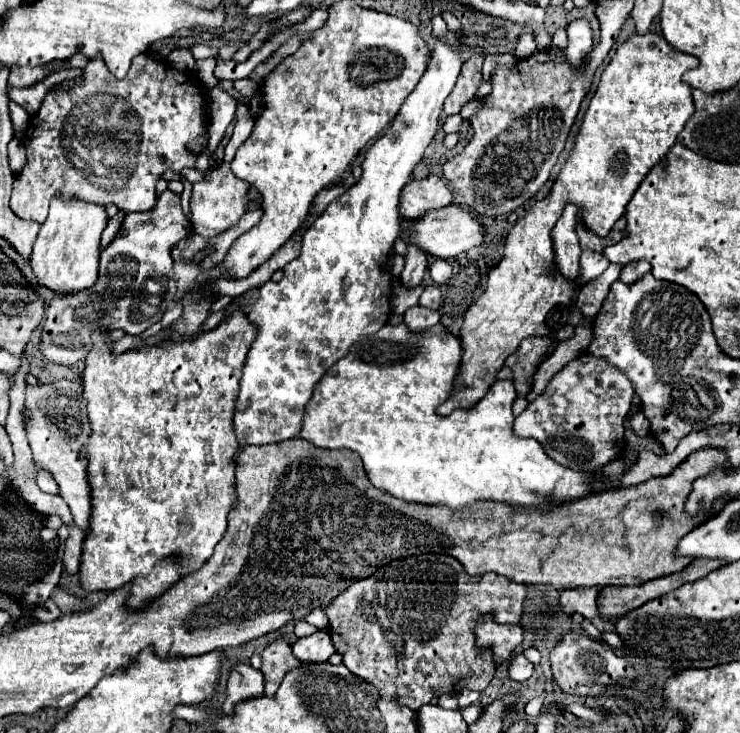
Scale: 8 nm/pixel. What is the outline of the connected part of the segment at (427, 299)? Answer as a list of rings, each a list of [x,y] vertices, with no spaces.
[[[427,285],[419,297],[419,305],[429,309],[437,309],[439,301],[441,301],[441,289],[437,285]]]

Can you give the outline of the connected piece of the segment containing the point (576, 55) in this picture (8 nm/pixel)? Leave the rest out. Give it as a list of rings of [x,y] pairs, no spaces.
[[[575,19],[573,23],[569,23],[567,33],[569,33],[569,47],[565,49],[567,57],[569,57],[569,61],[573,65],[581,65],[583,59],[587,57],[589,49],[593,47],[593,37],[591,37],[589,21]]]

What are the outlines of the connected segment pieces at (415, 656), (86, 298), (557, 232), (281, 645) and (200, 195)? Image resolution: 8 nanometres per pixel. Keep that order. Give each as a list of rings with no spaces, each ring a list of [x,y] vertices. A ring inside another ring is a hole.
[[[431,555],[429,565],[421,561],[419,569],[421,581],[361,579],[339,593],[327,609],[329,633],[337,653],[343,655],[343,665],[363,681],[373,683],[385,699],[397,697],[397,701],[409,709],[421,709],[435,695],[439,697],[443,693],[455,695],[461,689],[483,691],[493,679],[493,659],[489,651],[475,647],[473,625],[485,613],[491,613],[499,623],[519,623],[525,601],[525,585],[495,573],[471,577],[463,565],[449,555]]]
[[[161,193],[155,209],[143,215],[129,215],[125,221],[127,235],[117,235],[101,253],[99,279],[93,289],[75,293],[73,297],[53,297],[45,309],[45,323],[41,331],[41,355],[59,365],[71,365],[83,359],[91,349],[91,335],[95,331],[123,331],[127,335],[141,335],[153,323],[161,321],[175,299],[171,245],[179,243],[191,233],[191,223],[183,215],[181,195]]]
[[[567,205],[563,211],[563,217],[557,221],[557,225],[553,229],[557,267],[571,281],[577,281],[577,277],[581,275],[579,259],[582,249],[579,244],[579,237],[575,232],[576,217],[577,211],[573,209],[573,205]]]
[[[277,639],[275,643],[267,645],[265,651],[261,653],[263,665],[261,665],[261,673],[265,677],[265,695],[273,697],[283,681],[283,677],[291,671],[297,669],[301,665],[301,661],[297,661],[297,657],[293,657],[291,651],[291,643]]]
[[[219,163],[215,167],[211,167],[207,171],[207,175],[193,185],[193,191],[191,191],[189,207],[191,207],[191,215],[193,215],[195,233],[199,233],[205,239],[213,239],[219,233],[223,233],[225,229],[233,227],[247,211],[249,187],[251,187],[249,183],[245,183],[233,175],[229,163]]]

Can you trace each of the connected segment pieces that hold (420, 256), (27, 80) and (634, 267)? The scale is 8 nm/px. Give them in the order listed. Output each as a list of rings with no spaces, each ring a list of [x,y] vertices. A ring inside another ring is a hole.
[[[407,243],[407,255],[405,255],[405,269],[401,273],[401,283],[405,287],[417,287],[427,271],[427,255],[423,249],[419,249],[413,243]]]
[[[59,61],[53,65],[43,65],[43,67],[21,67],[21,69],[13,69],[11,77],[9,77],[9,85],[13,87],[33,87],[37,81],[43,81],[49,75],[51,67],[61,67],[65,65],[65,61]]]
[[[639,260],[625,265],[620,273],[619,279],[625,284],[631,284],[639,280],[645,273],[651,271],[651,263]]]

